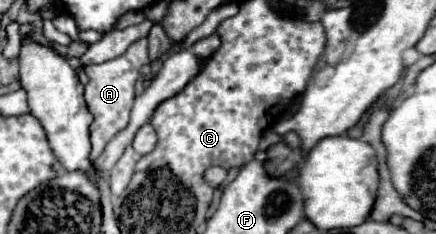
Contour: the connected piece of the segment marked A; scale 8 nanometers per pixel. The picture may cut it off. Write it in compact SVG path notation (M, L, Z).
M142 38L140 42L134 42L120 58L114 58L110 62L98 64L98 66L86 66L86 74L90 76L90 82L86 84L84 90L84 98L88 102L90 112L94 114L94 122L92 122L92 160L96 160L104 146L108 144L108 140L112 136L116 136L130 118L130 110L132 110L132 102L134 102L134 84L138 80L138 74L122 74L122 66L144 66L146 64L146 38Z

